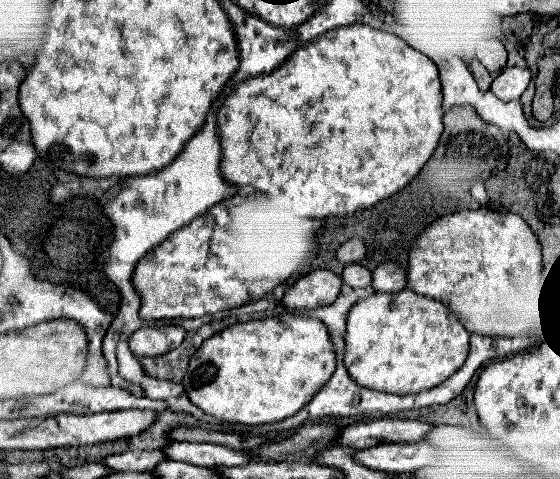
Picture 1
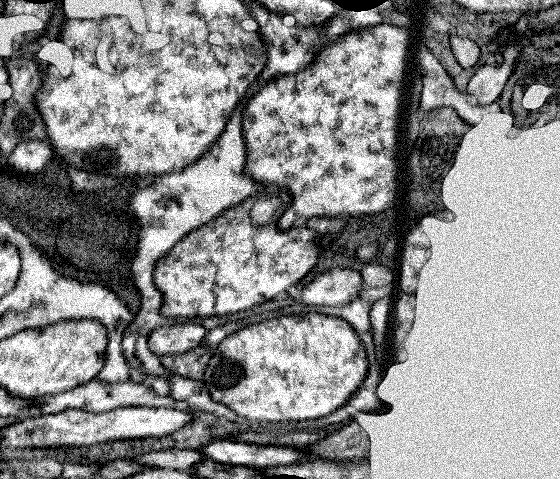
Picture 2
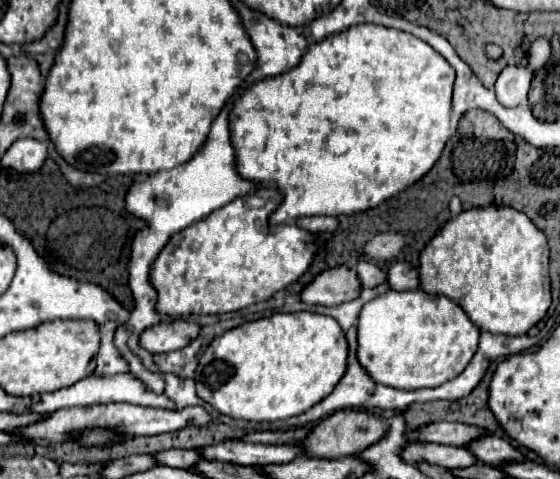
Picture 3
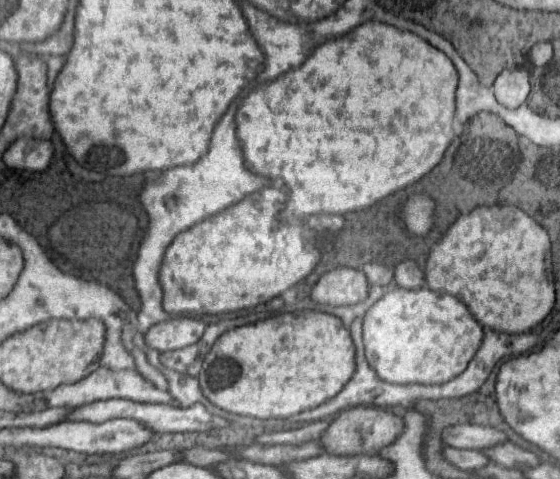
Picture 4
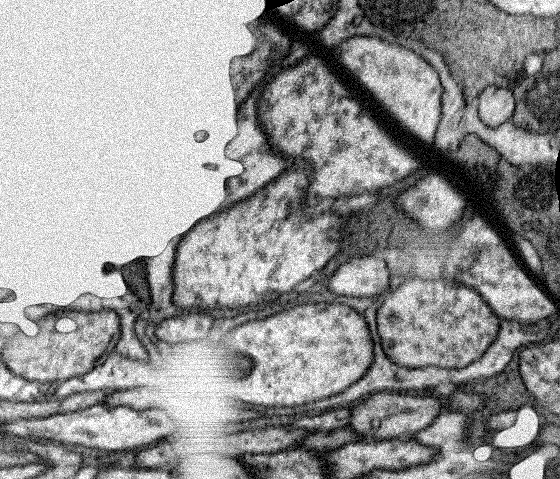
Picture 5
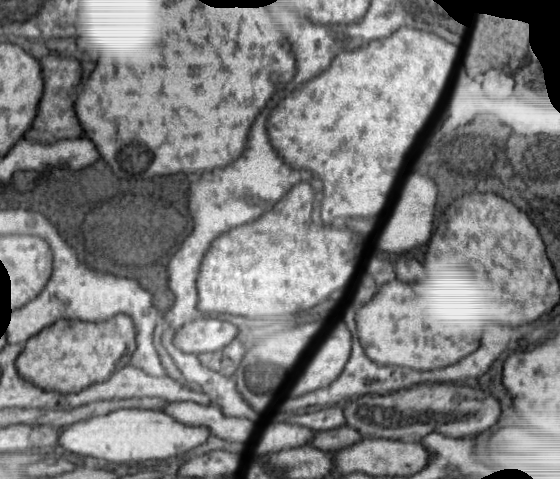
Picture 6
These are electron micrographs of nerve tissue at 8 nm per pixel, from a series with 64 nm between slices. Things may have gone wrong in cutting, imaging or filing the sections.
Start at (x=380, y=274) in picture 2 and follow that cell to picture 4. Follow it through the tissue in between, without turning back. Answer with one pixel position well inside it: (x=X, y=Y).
(x=380, y=276)

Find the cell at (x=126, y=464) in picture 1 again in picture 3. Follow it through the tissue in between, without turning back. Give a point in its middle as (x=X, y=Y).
(x=182, y=458)

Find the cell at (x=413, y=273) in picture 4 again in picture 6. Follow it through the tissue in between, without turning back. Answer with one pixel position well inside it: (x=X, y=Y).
(x=408, y=269)

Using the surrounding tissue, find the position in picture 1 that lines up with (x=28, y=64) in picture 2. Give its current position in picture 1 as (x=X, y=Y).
(x=22, y=64)

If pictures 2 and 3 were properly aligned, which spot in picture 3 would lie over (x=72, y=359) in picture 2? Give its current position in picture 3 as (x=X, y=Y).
(x=60, y=359)

